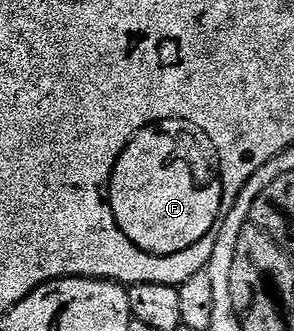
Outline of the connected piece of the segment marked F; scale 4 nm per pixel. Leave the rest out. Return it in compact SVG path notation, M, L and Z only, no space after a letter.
M155 126L145 128L127 143L113 166L107 196L111 199L113 218L117 218L117 226L123 228L126 236L132 237L143 252L168 256L189 250L189 246L208 239L216 231L223 212L223 189L218 183L202 188L195 181L190 162L179 153L178 142L169 133L159 130Z

